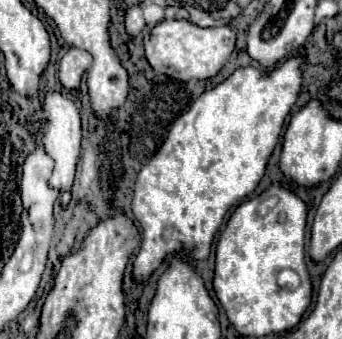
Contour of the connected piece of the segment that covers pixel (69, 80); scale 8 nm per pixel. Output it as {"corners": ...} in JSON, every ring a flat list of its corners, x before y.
{"corners":[[70,48,62,60,60,60,60,66,58,66,58,78,60,78,60,84,68,90,72,88,78,88,80,86,80,80,84,76,84,72,88,70,90,66,90,56,88,52,84,50,78,50,78,48]]}

